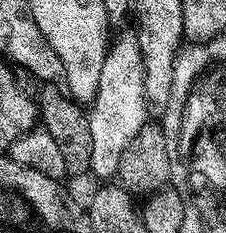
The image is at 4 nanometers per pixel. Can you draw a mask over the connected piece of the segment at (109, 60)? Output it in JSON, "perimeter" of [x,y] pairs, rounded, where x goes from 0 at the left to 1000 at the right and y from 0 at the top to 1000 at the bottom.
{"perimeter":[[[540,129],[500,150],[460,240],[460,292],[442,292],[442,378],[425,395],[416,433],[394,442],[389,502],[407,549],[407,687],[398,730],[434,773],[487,773],[522,742],[531,670],[549,670],[549,635],[566,627],[566,601],[584,601],[619,567],[628,541],[650,536],[646,472],[655,442],[637,369],[646,309],[628,253],[628,167],[606,142],[575,129]]]}

